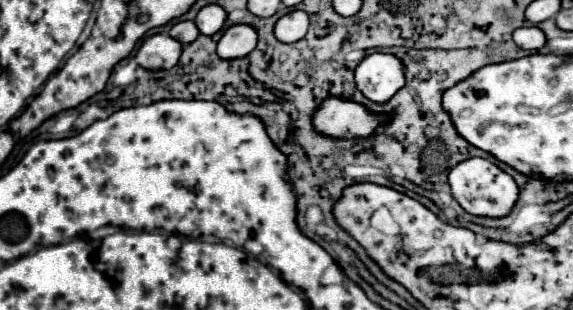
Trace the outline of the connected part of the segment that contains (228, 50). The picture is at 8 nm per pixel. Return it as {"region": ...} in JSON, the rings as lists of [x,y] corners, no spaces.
{"region":[[[246,24],[230,26],[218,42],[218,56],[224,60],[242,58],[256,48],[256,42],[258,42],[258,36],[252,26],[246,26]]]}

